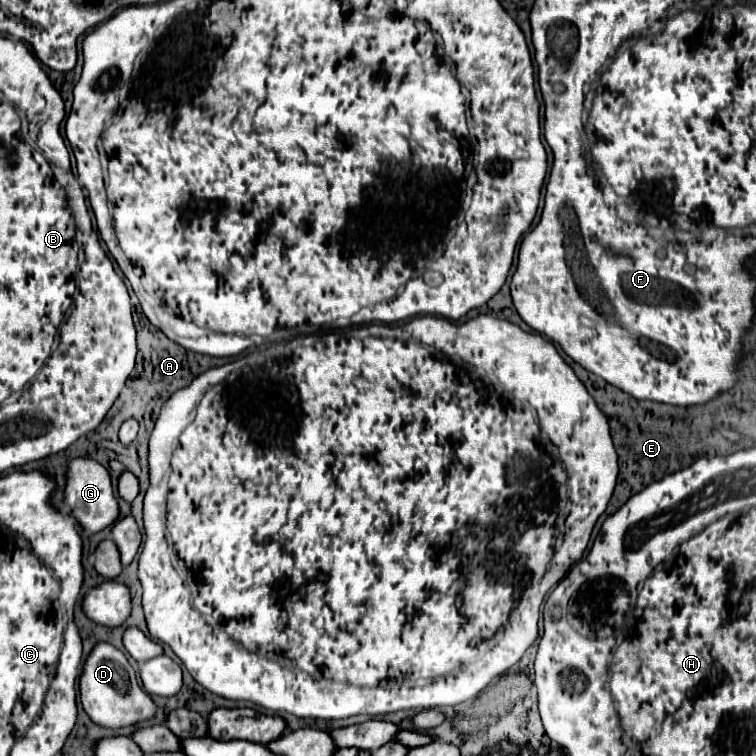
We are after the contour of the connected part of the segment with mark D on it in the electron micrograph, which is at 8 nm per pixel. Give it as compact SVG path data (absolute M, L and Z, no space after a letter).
M97 642L83 662L83 672L79 676L79 698L83 710L95 724L105 728L121 728L155 714L155 704L151 696L143 690L135 670L127 662L125 654L109 642Z

